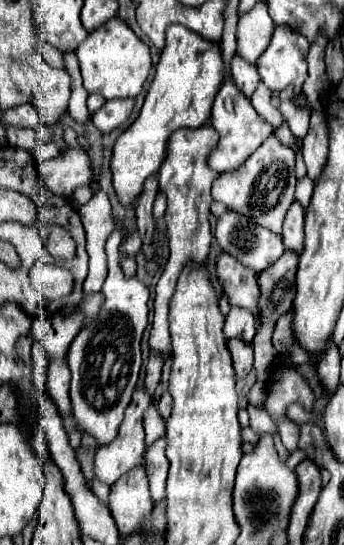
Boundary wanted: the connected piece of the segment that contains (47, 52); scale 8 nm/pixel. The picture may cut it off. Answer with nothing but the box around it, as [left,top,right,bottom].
[43,43,63,67]

